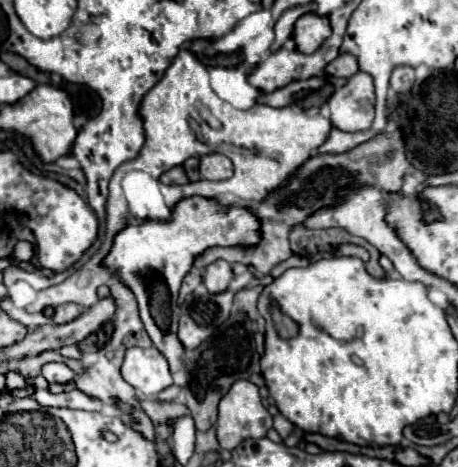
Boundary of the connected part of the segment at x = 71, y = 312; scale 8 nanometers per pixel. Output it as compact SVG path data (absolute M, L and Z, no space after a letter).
M74 303L60 305L60 307L56 307L56 311L54 311L54 315L52 315L52 323L64 325L64 323L74 321L74 319L80 317L82 313L84 313L84 307L82 307L82 305L74 305Z

